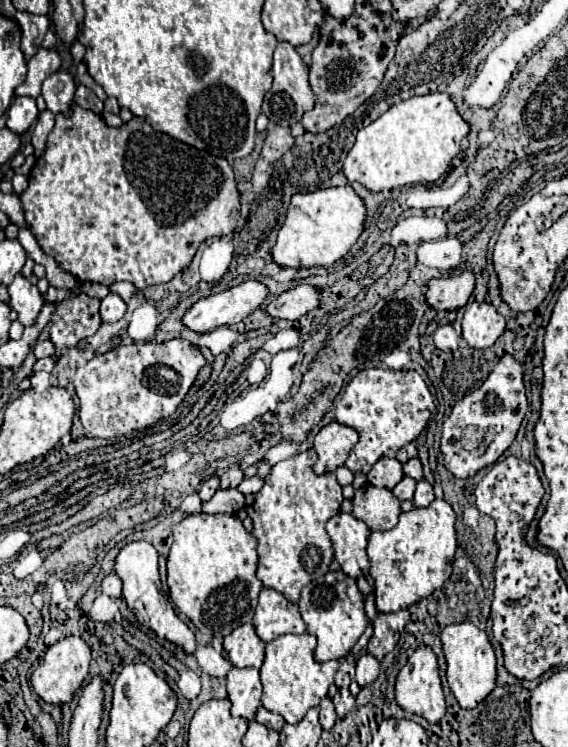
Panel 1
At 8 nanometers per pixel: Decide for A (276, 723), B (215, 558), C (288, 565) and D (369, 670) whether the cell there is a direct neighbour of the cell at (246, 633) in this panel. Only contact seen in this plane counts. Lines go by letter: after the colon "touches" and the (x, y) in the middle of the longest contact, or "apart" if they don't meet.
A: apart
B: touches (235, 629)
C: apart
D: apart

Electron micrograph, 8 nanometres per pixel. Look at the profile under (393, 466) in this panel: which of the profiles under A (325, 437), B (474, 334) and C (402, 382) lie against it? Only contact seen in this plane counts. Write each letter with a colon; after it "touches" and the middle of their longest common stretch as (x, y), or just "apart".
A: apart
B: apart
C: touches (379, 460)

